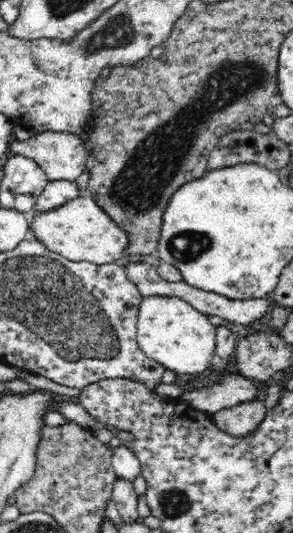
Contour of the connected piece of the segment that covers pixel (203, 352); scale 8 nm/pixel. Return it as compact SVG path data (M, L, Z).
M146 295L138 305L137 342L142 352L150 359L161 363L165 369L172 369L176 373L196 375L210 367L216 347L216 326L208 319L208 315L194 309L181 297L168 297L167 295Z

